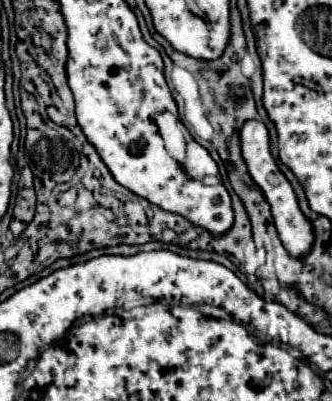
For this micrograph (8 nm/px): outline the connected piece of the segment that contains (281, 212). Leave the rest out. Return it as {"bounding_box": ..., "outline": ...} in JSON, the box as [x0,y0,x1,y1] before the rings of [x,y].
{"bounding_box":[241,119,313,255],"outline":[[[249,119],[243,125],[243,129],[241,129],[241,151],[243,151],[243,159],[249,167],[249,175],[253,177],[257,187],[265,193],[265,197],[271,205],[275,227],[277,227],[277,233],[281,235],[281,241],[285,245],[285,249],[289,251],[289,255],[307,255],[309,247],[313,247],[313,223],[303,215],[291,183],[279,171],[279,167],[277,167],[277,163],[271,155],[269,131],[267,131],[265,123],[261,123],[257,119]]]}

